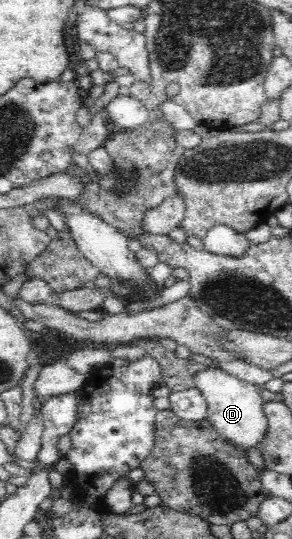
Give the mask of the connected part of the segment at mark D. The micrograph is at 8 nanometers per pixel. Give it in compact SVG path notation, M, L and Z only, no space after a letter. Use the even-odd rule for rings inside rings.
M210 367L197 372L195 387L203 393L208 404L207 420L219 437L226 439L232 446L247 451L250 448L261 450L266 439L268 422L263 412L263 400L255 384L247 383L219 367Z

